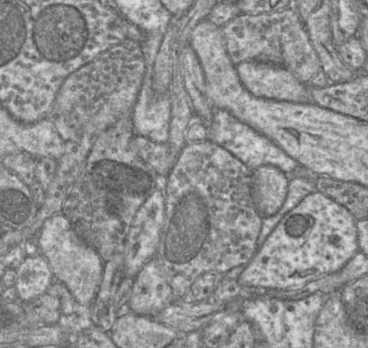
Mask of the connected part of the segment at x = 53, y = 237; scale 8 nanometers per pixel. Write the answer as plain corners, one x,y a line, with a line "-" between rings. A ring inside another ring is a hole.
61,212
46,219
35,237
35,247
46,258
54,279
64,283
81,306
90,308
102,283
105,263
78,236
69,219

